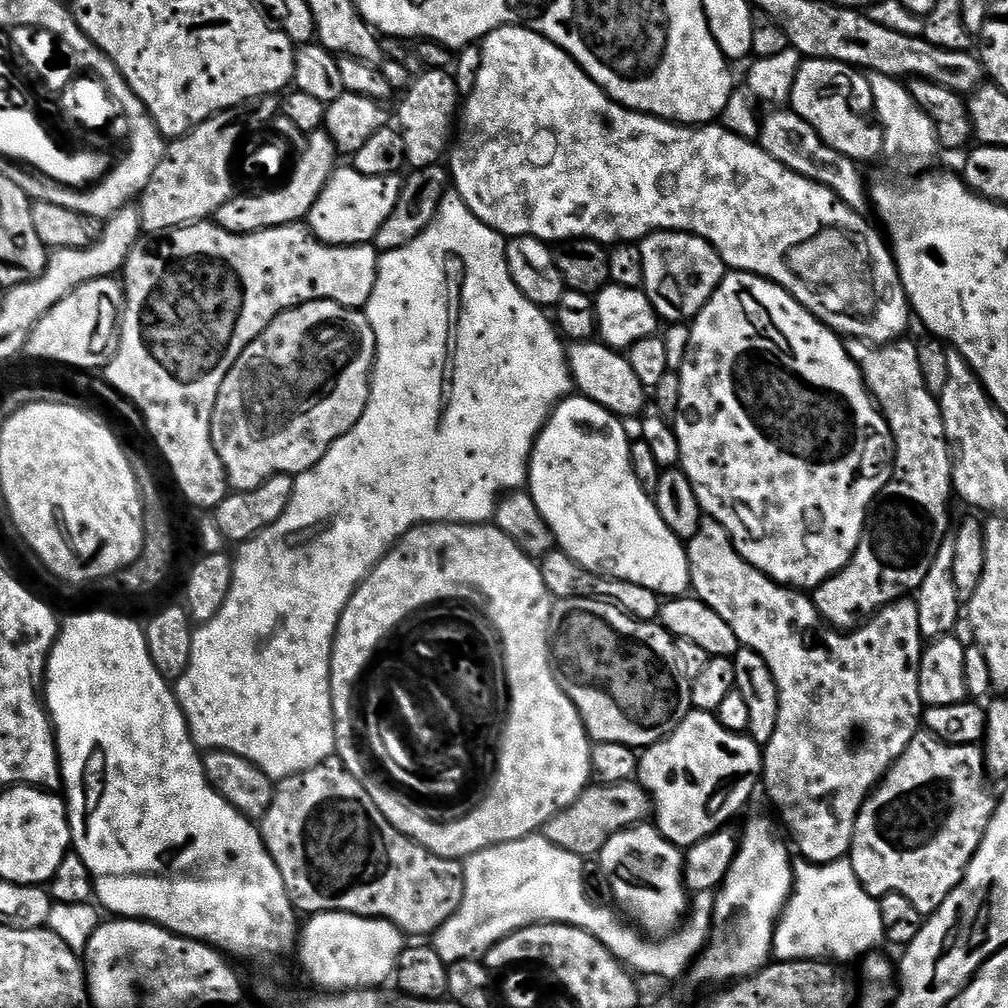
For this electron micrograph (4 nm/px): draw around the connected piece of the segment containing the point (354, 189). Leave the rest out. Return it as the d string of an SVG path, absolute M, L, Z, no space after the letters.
M351 166L337 167L322 194L318 194L318 202L314 202L308 212L306 227L324 244L372 244L378 230L382 230L382 222L386 222L394 206L398 206L401 183L399 175L367 176Z

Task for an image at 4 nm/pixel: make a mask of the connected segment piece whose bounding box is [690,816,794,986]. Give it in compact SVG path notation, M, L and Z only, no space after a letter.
M752 816L744 824L744 833L741 831L738 836L738 847L736 850L736 857L726 874L723 883L720 885L718 891L714 896L714 903L712 906L712 931L709 935L708 942L704 946L704 951L692 961L690 969L690 977L696 984L720 984L716 986L727 986L738 980L745 980L747 976L752 976L756 972L761 972L762 969L767 968L770 961L773 959L772 955L772 935L776 932L776 921L780 919L780 913L784 911L784 907L788 905L788 897L792 894L792 865L794 863L793 857L788 857L789 845L779 840L775 836L776 828L764 816Z

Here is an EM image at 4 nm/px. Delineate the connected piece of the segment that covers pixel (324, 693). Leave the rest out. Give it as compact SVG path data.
M449 190L444 193L444 200L438 206L430 226L426 226L426 230L418 234L414 242L380 256L374 294L370 294L366 305L366 315L376 339L376 365L372 367L372 389L366 410L349 432L332 443L330 450L326 450L324 457L314 467L295 477L296 486L290 506L286 506L286 514L237 547L240 549L234 552L232 585L222 610L218 610L214 618L203 621L192 633L190 662L180 679L175 681L174 691L197 749L238 754L261 768L273 782L302 774L326 762L336 750L330 686L332 643L338 622L360 583L411 528L421 524L487 524L495 517L501 496L527 485L532 448L557 404L573 395L574 381L568 365L566 344L553 317L549 313L547 316L544 313L547 311L541 305L530 302L530 298L518 290L510 274L507 249L505 237L478 219L455 190Z

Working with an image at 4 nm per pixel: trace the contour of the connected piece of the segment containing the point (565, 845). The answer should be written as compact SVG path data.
M635 779L623 780L617 784L593 783L570 806L566 806L554 818L550 818L542 829L542 835L556 848L566 850L575 856L599 857L606 842L614 834L647 821L650 816L650 801L645 791Z

